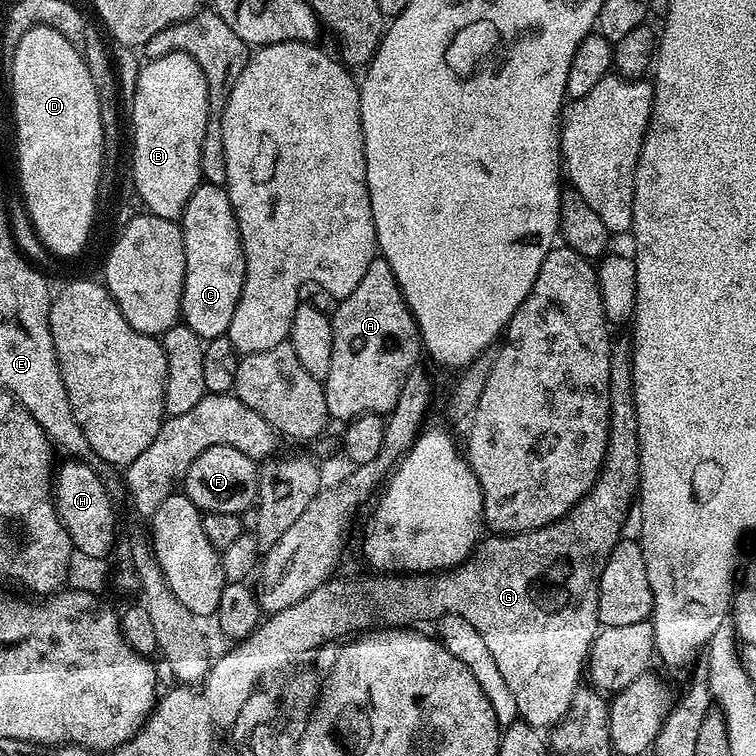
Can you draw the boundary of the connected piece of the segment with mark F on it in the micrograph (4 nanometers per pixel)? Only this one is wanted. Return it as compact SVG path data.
M210 446L210 450L202 450L202 454L194 458L190 470L183 478L182 492L201 513L240 516L258 500L257 461L242 454L242 450L234 450L234 446Z

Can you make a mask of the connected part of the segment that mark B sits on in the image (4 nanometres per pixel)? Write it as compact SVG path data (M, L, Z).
M185 52L149 59L141 67L132 109L132 179L151 215L179 221L194 190L202 183L200 151L206 134L208 87L202 66Z

